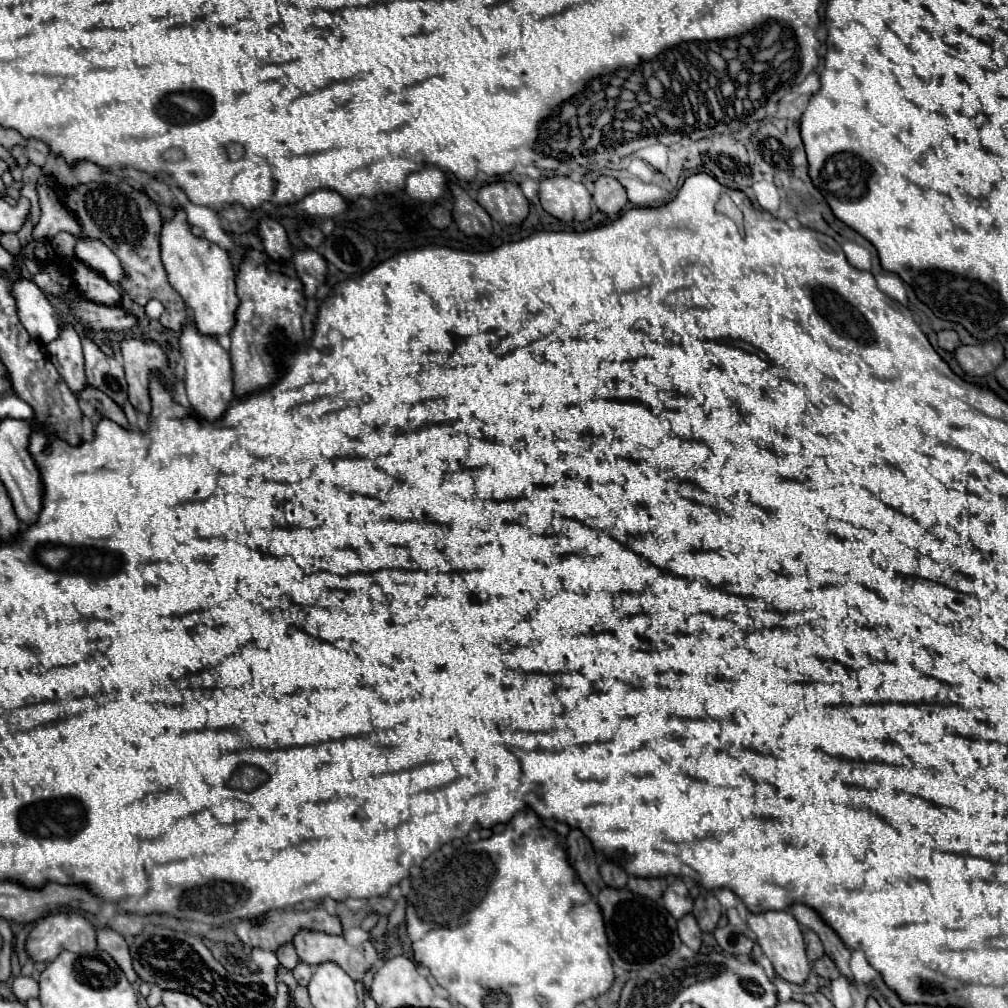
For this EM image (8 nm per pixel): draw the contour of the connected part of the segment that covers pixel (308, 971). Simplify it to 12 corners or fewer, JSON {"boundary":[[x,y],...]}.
{"boundary":[[299,961],[293,969],[295,981],[307,985],[313,965]]}

